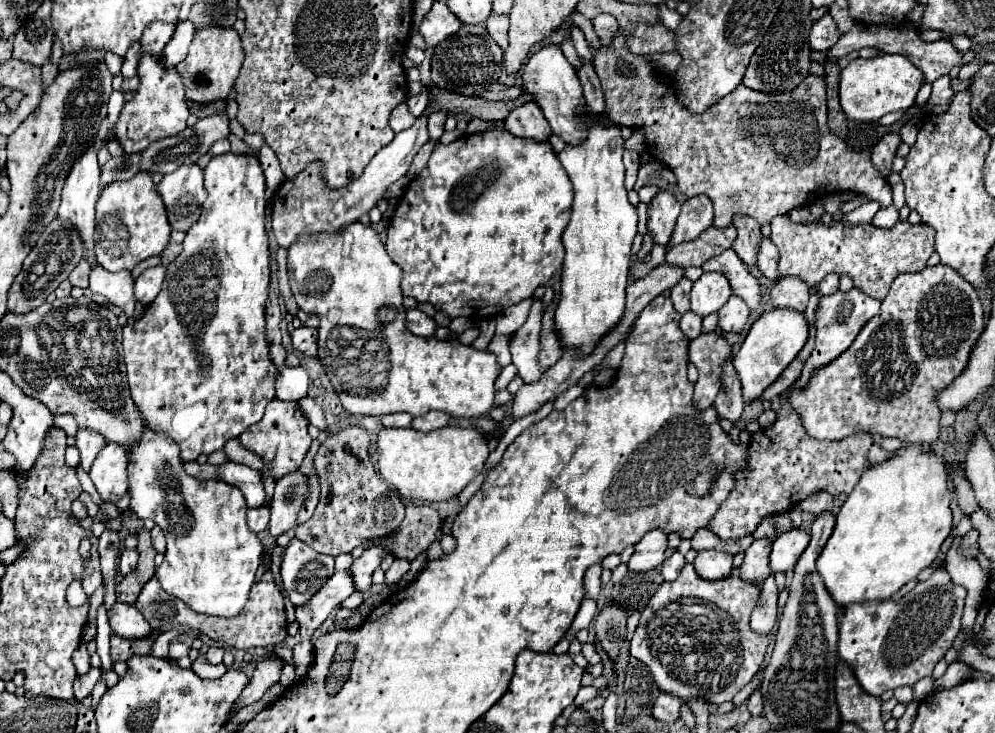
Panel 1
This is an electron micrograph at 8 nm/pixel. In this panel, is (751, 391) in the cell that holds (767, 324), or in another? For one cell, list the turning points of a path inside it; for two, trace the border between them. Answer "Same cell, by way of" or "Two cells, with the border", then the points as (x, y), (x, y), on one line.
Same cell, by way of (747, 354)

